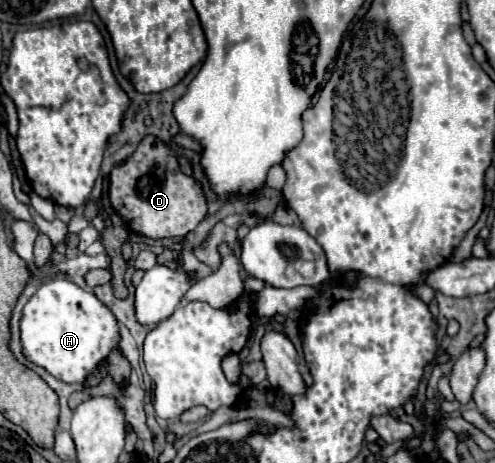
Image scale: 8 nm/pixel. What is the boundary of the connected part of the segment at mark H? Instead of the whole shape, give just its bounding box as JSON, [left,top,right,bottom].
[20,279,118,383]

